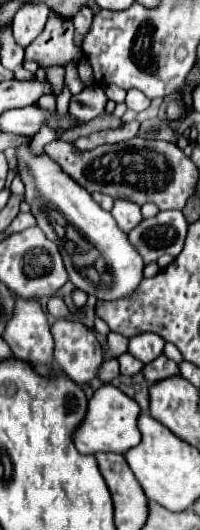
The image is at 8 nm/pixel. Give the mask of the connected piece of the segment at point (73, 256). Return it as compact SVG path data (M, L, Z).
M19 144L17 148L17 174L25 184L25 202L31 206L31 214L37 218L37 226L45 236L59 246L69 280L75 288L93 294L99 300L119 300L131 294L143 278L143 260L129 244L127 234L117 228L111 212L93 202L91 194L73 182L53 158L45 152L33 154L31 144Z

